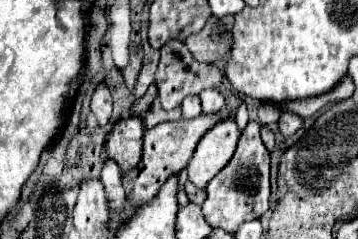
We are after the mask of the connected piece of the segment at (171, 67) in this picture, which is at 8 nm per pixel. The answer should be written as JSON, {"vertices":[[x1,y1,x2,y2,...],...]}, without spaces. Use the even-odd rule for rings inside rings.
{"vertices":[[171,40,167,42,163,48,161,48,161,60,159,60,159,68,155,72,155,84,159,88,159,100,161,100,161,106,165,110,173,110,179,106,179,102,185,98,185,96,195,96,195,94,201,94,203,90,207,88,213,88,213,90,219,90,221,84,223,84,223,72,213,66,213,64,201,64,193,58,193,54,187,50,187,46,179,40]]}

